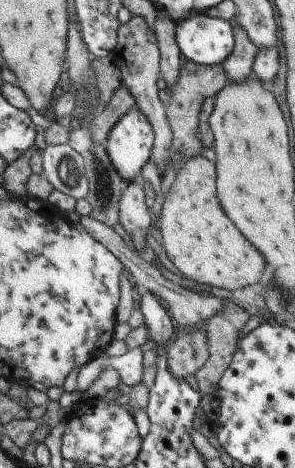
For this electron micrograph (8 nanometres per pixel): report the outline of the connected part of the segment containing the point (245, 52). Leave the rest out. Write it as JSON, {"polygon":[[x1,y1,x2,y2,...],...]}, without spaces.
{"polygon":[[234,16,229,20,229,23,233,28,234,44,230,54,221,65,228,82,240,82,251,74,253,58,258,48,247,38,243,28,234,20]]}

